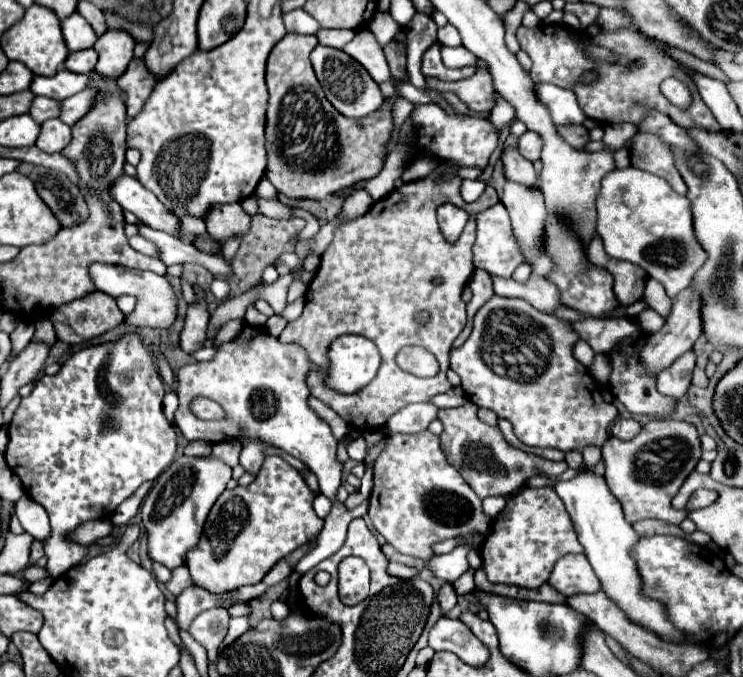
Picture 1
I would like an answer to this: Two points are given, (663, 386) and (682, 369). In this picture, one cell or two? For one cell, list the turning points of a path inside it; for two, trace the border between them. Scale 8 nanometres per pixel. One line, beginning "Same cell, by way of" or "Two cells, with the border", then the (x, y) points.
Same cell, by way of (666, 386)

